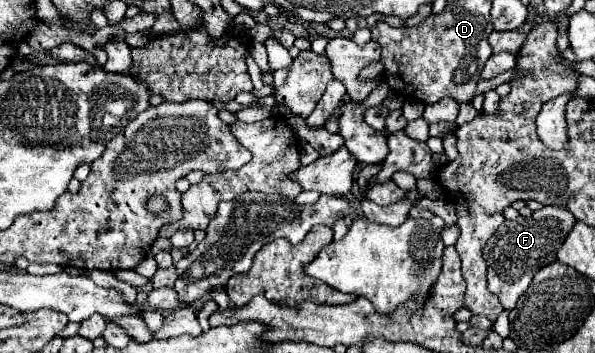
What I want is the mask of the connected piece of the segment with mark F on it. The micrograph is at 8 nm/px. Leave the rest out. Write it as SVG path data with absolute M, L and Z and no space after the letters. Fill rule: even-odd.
M543 207L533 211L529 217L519 217L515 221L505 221L495 235L483 247L483 259L487 263L487 283L489 291L499 297L503 309L511 311L523 291L531 285L531 279L539 267L557 259L557 251L565 241L567 233L575 225L575 217L567 209Z

